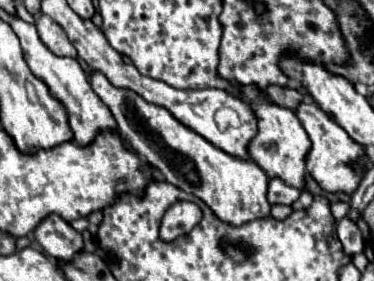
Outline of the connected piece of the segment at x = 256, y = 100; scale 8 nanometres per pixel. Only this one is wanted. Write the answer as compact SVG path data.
M240 86L242 100L248 102L258 116L258 136L250 144L252 160L270 176L282 178L286 184L304 190L306 188L306 152L310 150L310 138L302 124L298 124L298 116L292 110L284 110L266 102L254 86Z

